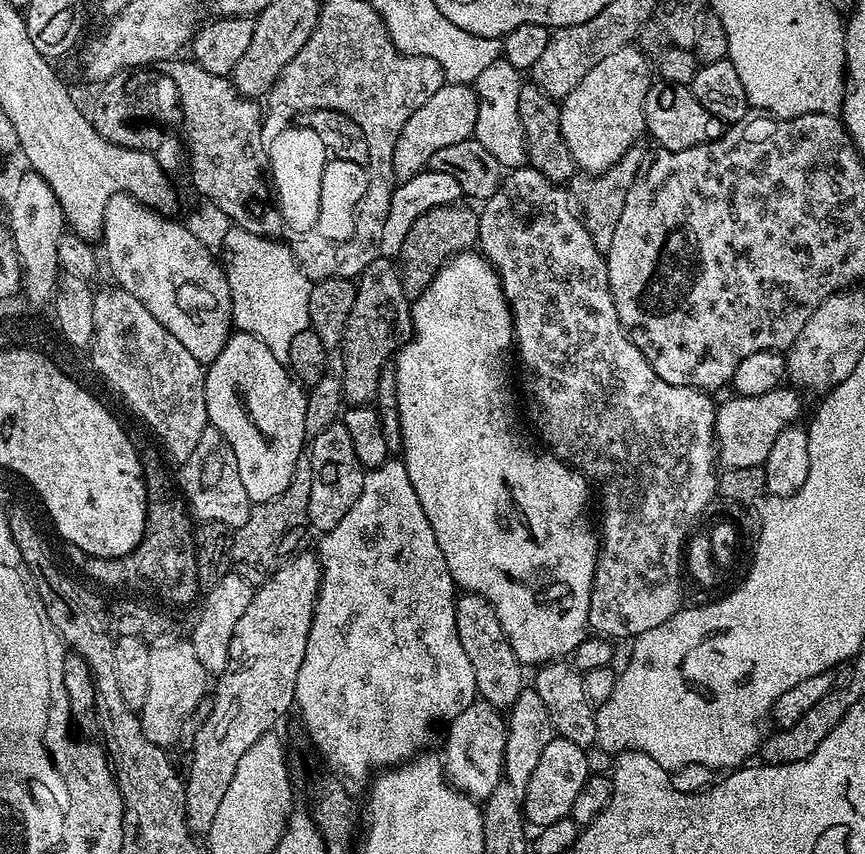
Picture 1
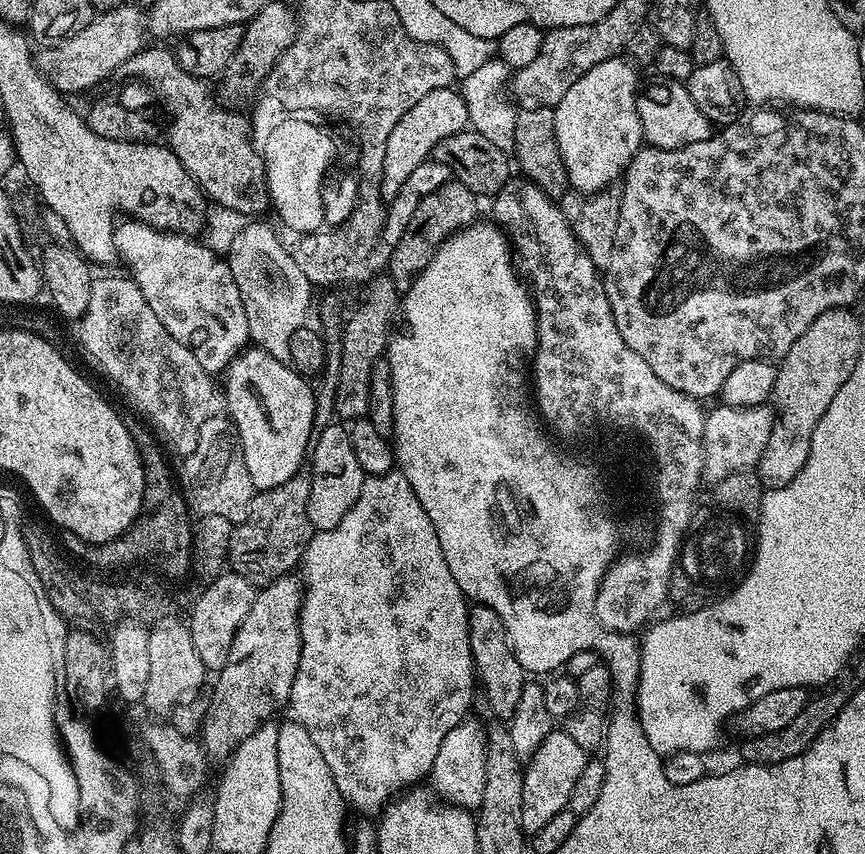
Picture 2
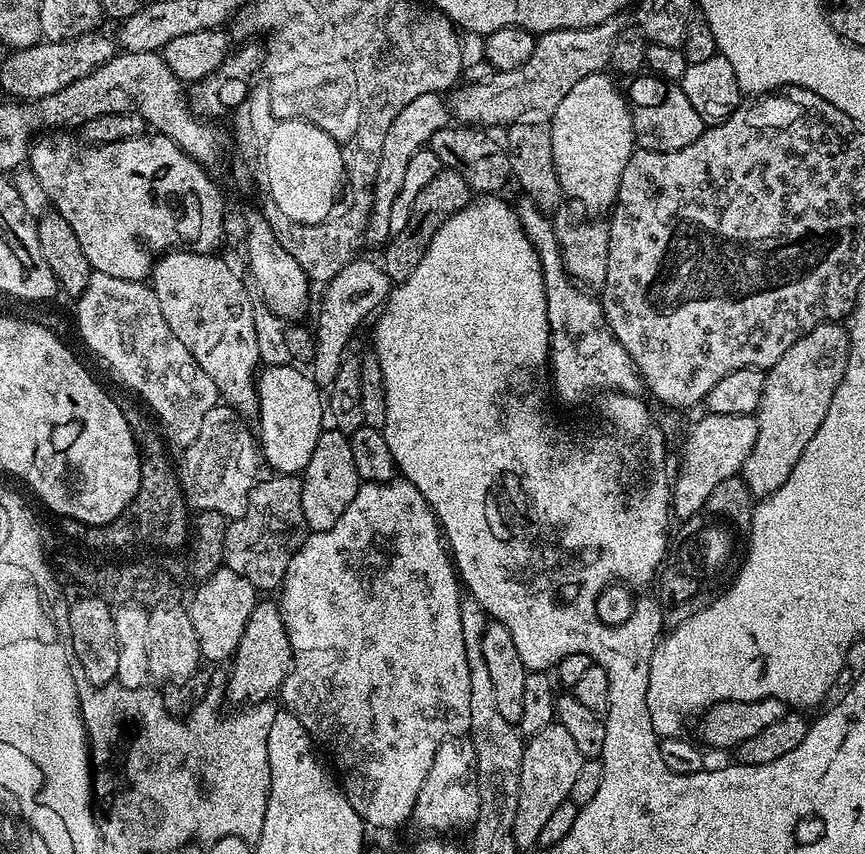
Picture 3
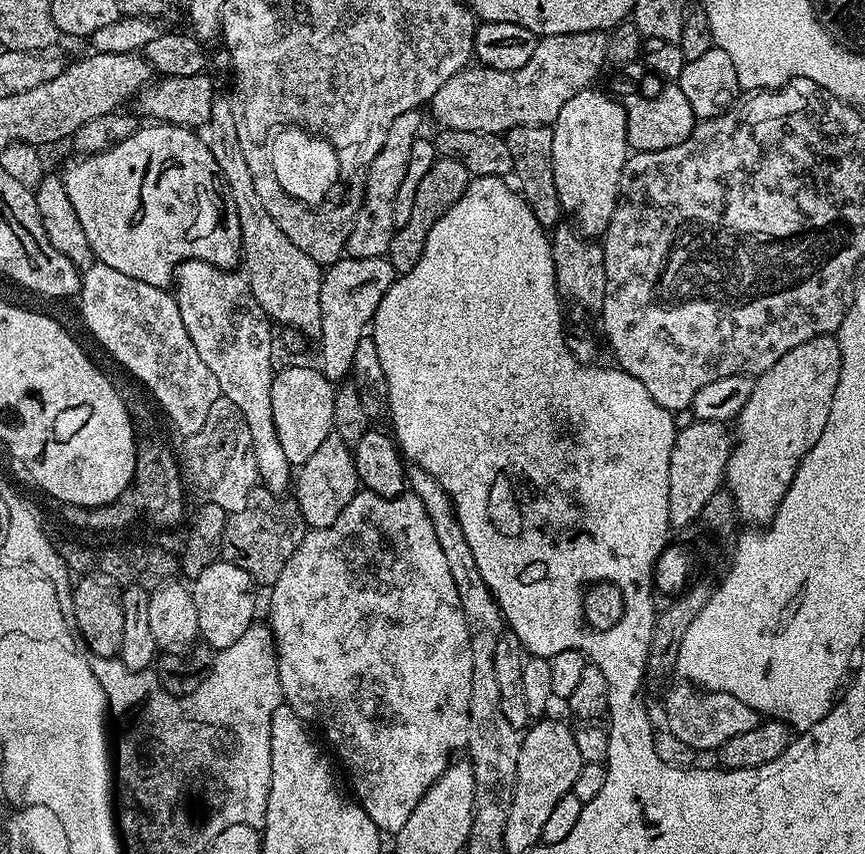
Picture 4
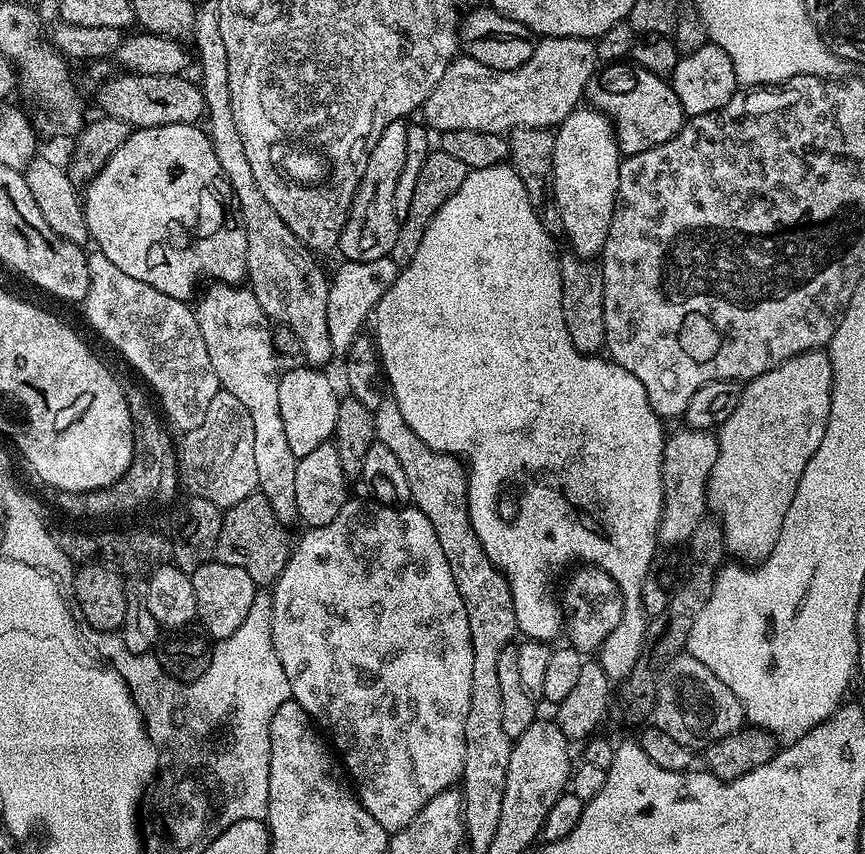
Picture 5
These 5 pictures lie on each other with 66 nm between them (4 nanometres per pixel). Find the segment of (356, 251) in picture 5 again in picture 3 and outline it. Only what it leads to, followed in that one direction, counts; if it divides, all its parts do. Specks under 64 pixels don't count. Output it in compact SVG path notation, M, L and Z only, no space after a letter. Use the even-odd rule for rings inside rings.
M431 92L414 98L409 102L402 114L390 122L390 130L386 130L386 142L382 142L382 158L378 158L378 174L374 182L374 202L370 222L364 231L367 243L383 245L392 235L390 230L390 210L394 206L394 198L398 198L398 190L402 190L402 182L406 179L406 170L410 167L410 158L418 149L425 147L432 136L450 124L450 104L441 93Z

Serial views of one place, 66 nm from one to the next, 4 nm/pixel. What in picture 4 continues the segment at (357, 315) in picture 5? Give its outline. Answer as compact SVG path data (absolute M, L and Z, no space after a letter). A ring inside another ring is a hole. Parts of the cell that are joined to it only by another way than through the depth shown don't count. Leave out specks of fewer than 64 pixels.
M341 257L321 277L322 330L318 337L320 343L321 372L331 383L343 381L352 369L358 342L369 327L377 306L397 277L397 272L387 257L354 259Z

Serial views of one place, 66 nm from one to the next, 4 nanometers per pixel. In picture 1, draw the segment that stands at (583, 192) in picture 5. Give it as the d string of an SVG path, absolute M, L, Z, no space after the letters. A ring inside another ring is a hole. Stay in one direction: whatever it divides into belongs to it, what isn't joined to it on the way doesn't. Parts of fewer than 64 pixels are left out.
M635 43L627 44L622 50L614 50L614 54L602 58L594 70L586 73L586 78L570 90L570 94L563 97L560 104L560 125L562 126L562 138L566 138L566 146L570 146L570 154L574 154L574 162L577 169L584 174L605 172L626 150L637 147L636 140L646 132L644 122L644 103L648 97L650 86L654 82L654 68L650 65L649 57L640 51Z

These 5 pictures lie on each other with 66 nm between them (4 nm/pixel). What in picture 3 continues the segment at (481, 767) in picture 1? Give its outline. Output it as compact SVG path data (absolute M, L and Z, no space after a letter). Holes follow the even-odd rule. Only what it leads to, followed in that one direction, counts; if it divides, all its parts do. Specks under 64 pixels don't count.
M449 736L438 746L438 754L434 754L434 766L430 766L430 774L426 774L422 790L418 790L418 798L412 807L411 823L417 824L424 834L452 834L448 832L456 832L459 828L468 830L478 818L479 805L476 751L471 739Z

